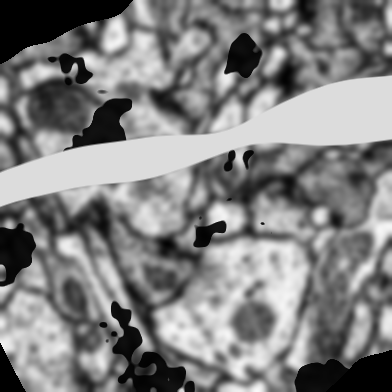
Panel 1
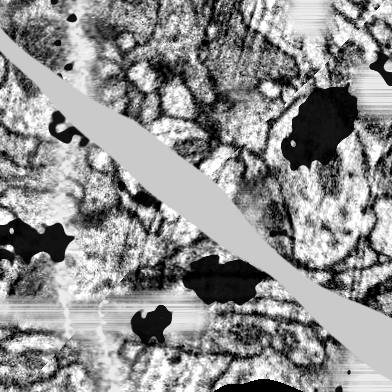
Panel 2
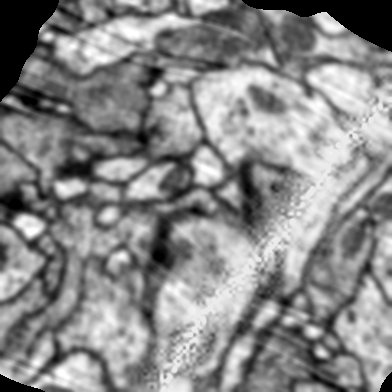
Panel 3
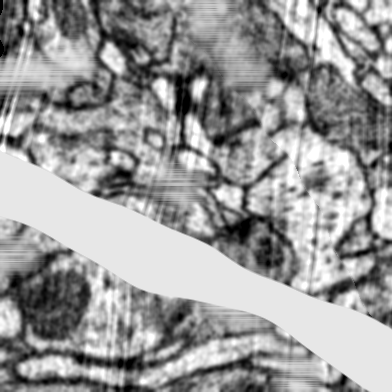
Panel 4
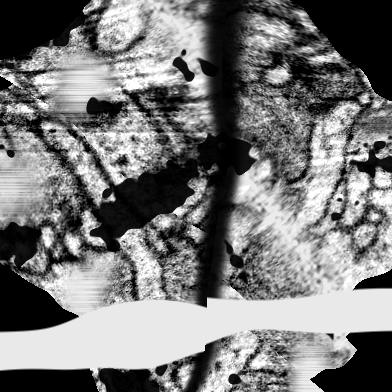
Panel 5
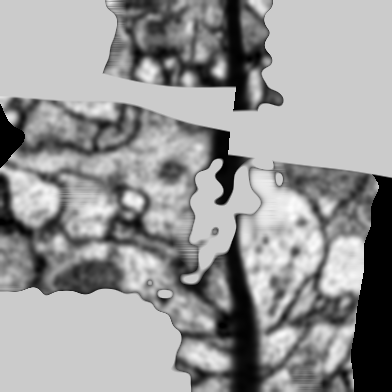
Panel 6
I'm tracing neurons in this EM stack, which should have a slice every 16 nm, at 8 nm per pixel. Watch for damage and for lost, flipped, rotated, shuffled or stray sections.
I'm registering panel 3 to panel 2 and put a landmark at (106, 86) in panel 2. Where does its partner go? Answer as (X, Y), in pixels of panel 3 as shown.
(65, 220)

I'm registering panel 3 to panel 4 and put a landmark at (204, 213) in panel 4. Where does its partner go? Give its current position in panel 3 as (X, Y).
(218, 226)

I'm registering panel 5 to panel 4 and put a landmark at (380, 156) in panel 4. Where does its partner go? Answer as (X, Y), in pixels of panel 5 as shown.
(271, 371)

